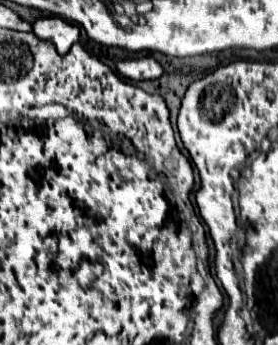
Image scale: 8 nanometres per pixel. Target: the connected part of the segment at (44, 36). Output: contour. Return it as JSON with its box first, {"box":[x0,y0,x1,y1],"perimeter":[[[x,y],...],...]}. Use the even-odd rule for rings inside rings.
{"box":[33,18,79,54],"perimeter":[[[39,18],[33,24],[33,34],[41,40],[49,40],[55,44],[59,54],[67,54],[69,48],[79,40],[79,28],[61,18]]]}

